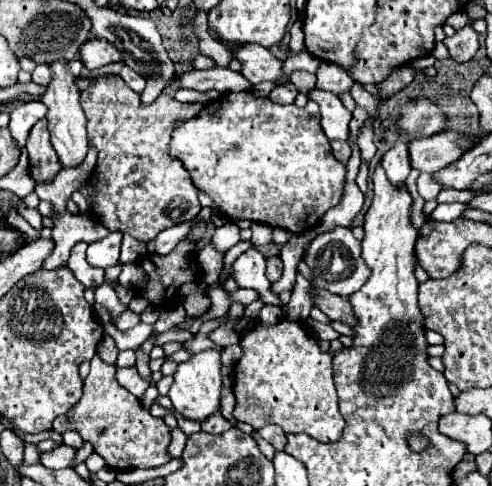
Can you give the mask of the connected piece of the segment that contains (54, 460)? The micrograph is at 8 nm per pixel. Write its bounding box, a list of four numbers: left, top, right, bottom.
[41,445,77,469]

